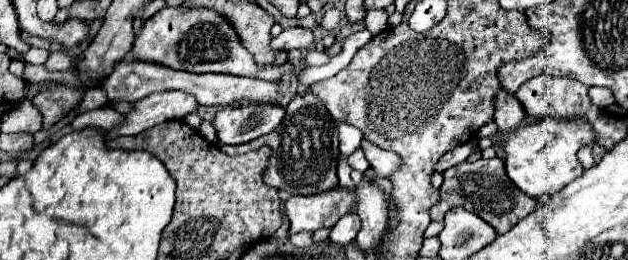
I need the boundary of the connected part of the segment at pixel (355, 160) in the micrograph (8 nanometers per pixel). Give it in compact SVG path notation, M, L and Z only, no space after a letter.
M358 148L354 154L350 154L348 156L348 162L350 162L350 166L354 168L354 170L360 170L360 172L364 172L370 164L366 162L366 156L364 156L364 152Z

